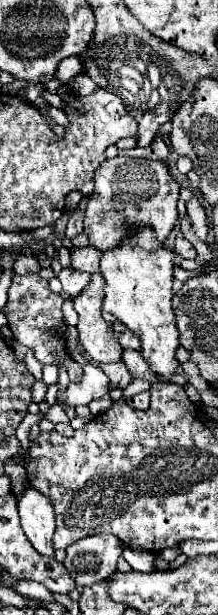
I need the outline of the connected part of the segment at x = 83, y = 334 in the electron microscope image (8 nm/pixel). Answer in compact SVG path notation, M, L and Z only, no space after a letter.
M94 274L90 284L74 298L74 308L78 312L78 340L82 350L94 362L120 362L122 346L112 334L112 324L102 318L104 302L104 278Z

